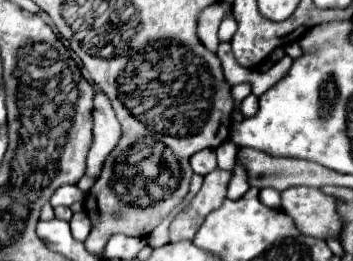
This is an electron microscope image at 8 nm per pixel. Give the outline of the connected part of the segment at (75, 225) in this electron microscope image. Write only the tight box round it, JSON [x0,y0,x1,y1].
[70,212,92,242]

